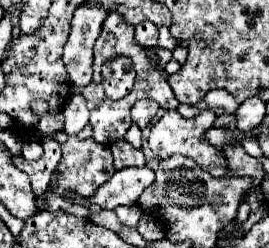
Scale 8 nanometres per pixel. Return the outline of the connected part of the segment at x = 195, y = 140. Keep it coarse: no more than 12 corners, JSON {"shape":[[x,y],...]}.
{"shape":[[176,111],[152,127],[148,147],[158,159],[194,159],[214,177],[226,159],[206,139],[216,113],[184,119]]}

